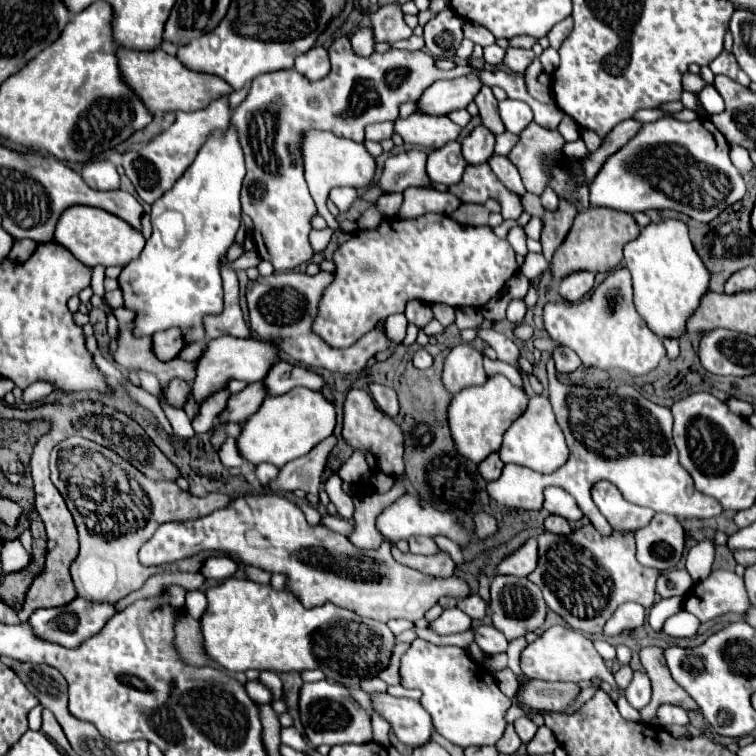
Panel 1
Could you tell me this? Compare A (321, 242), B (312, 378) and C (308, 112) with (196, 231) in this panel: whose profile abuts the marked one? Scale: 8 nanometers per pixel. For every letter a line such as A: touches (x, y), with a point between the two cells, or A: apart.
A: apart
B: apart
C: touches (244, 163)

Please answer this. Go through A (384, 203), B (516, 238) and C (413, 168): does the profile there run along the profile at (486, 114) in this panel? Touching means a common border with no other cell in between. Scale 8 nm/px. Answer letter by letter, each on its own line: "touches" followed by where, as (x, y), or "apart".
A: apart
B: apart
C: apart

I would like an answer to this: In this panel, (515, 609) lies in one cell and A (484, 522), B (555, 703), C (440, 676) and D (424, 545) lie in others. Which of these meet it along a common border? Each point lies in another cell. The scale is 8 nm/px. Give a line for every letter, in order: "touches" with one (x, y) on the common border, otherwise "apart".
A: apart
B: apart
C: apart
D: apart

